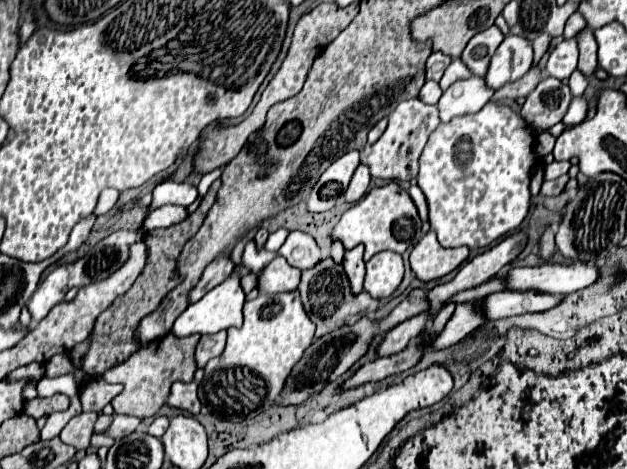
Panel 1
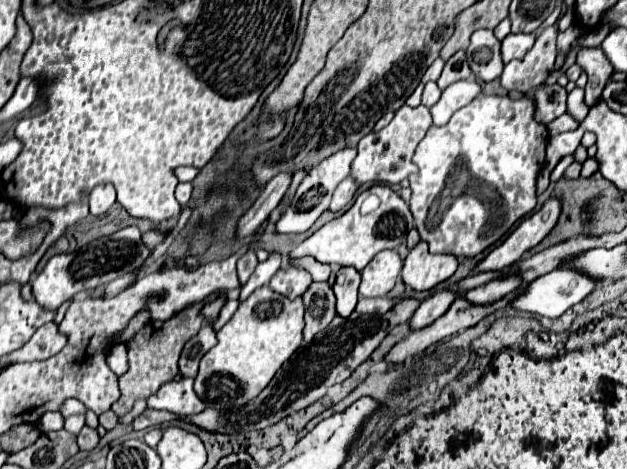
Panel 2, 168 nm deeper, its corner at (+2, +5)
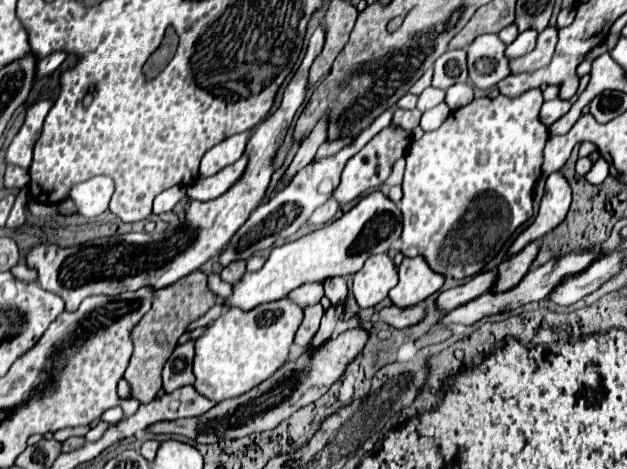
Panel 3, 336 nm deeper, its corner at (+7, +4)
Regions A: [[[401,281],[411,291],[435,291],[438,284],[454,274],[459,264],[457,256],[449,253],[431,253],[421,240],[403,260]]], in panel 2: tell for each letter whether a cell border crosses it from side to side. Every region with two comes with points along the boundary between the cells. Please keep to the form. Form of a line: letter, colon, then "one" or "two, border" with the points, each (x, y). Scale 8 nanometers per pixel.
A: one

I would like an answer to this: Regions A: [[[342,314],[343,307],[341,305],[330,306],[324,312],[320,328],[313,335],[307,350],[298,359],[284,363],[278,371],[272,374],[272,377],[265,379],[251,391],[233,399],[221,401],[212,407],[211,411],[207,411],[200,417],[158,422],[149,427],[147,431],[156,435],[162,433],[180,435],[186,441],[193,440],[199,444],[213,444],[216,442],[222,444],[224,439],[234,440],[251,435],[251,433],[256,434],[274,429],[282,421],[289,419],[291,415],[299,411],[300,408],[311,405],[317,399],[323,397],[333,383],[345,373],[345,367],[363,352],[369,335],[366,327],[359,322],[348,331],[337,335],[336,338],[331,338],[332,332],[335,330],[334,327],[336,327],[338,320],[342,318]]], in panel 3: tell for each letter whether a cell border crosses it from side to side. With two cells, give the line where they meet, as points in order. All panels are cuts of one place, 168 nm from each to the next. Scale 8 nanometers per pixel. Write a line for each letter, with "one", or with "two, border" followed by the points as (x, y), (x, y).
A: two, border (330, 337), (313, 351), (307, 350)

